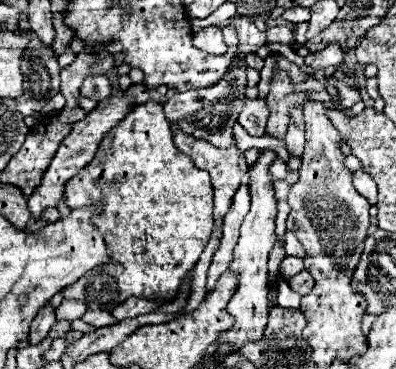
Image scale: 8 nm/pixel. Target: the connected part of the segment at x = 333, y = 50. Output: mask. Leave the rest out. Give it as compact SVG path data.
M330 43L330 45L326 45L326 49L324 51L318 51L318 53L310 53L308 57L306 57L306 63L310 65L310 67L322 67L322 69L326 69L326 67L334 67L334 65L338 65L338 63L342 63L344 61L344 53L342 53L342 49L336 45L336 43Z

